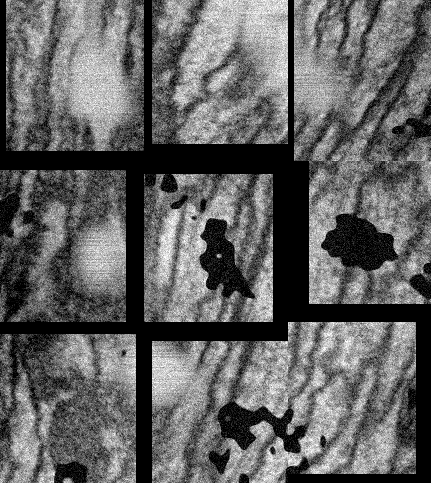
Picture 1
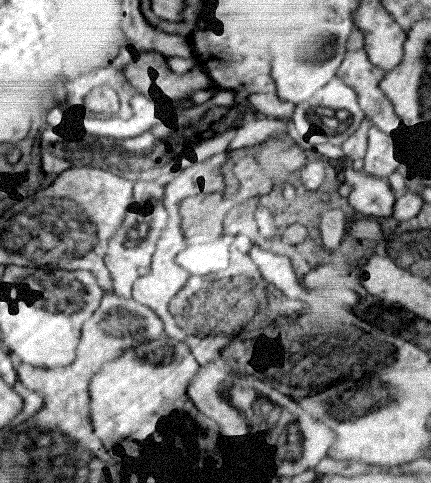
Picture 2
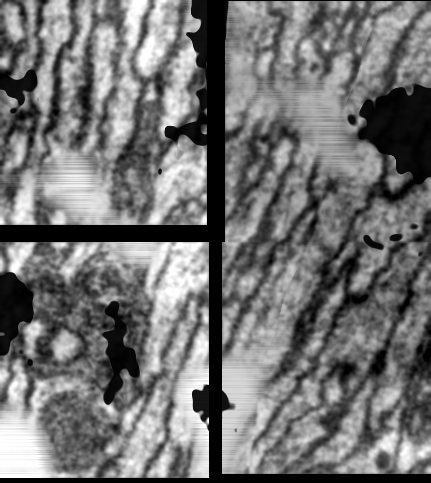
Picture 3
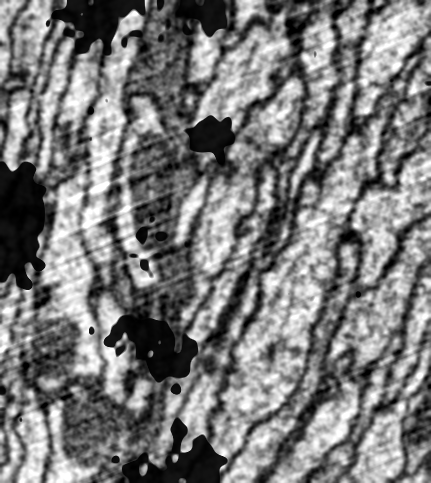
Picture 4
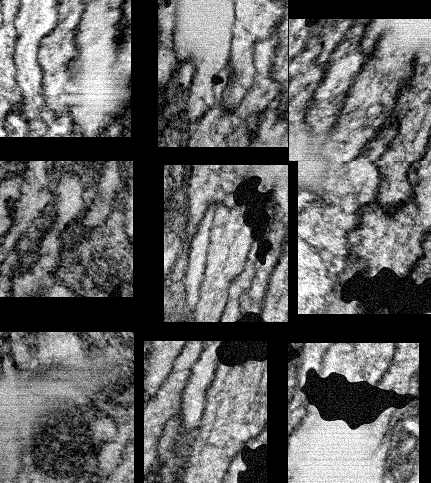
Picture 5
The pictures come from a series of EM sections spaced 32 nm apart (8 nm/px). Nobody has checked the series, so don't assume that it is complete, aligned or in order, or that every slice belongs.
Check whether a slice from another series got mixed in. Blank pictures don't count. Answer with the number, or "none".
2

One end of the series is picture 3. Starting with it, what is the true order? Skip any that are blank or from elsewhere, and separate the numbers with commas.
3, 5, 1, 4

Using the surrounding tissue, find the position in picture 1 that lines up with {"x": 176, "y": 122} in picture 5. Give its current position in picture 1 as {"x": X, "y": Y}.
{"x": 157, "y": 118}

